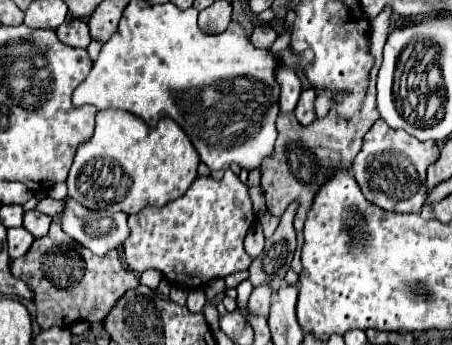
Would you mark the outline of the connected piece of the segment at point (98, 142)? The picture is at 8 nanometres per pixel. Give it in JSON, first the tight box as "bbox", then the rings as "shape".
{"bbox":[67,109,199,213],"shape":[[[107,109],[97,113],[95,133],[91,141],[77,149],[73,167],[67,177],[67,187],[69,187],[69,195],[75,197],[75,201],[79,201],[87,209],[137,213],[145,205],[163,207],[167,201],[181,197],[193,183],[193,177],[197,175],[197,167],[199,167],[199,155],[195,153],[195,147],[191,145],[189,137],[175,121],[163,117],[155,127],[147,127],[147,123],[135,117],[133,113]]]}

